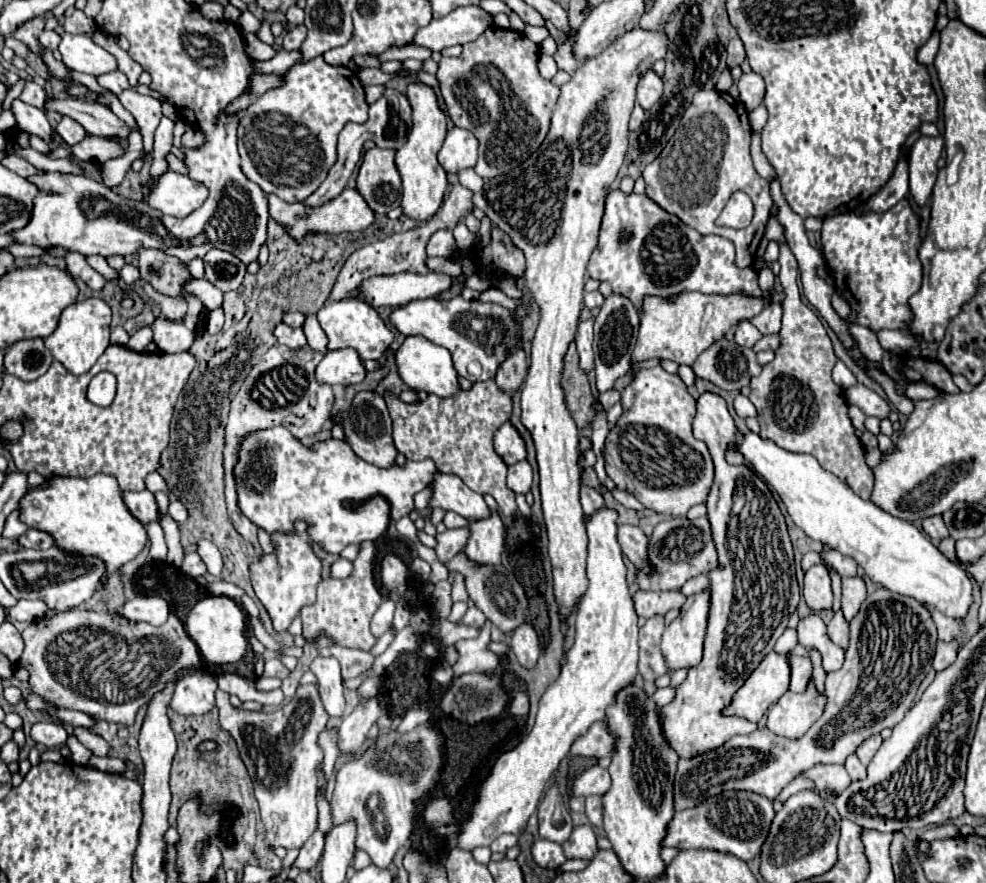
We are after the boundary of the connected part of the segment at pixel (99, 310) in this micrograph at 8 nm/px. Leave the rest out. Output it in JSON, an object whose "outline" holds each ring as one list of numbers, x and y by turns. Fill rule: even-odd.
{"outline":[[86,298,82,302,74,302,68,308,64,308,58,328,44,340,44,344,52,352,52,356,64,364,68,372,76,376,84,374,94,366,94,362,102,356,102,352,110,344,110,320,112,312,104,300]]}

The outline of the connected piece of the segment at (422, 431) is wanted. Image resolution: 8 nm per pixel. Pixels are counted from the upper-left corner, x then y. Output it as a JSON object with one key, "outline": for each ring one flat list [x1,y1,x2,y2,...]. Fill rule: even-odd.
{"outline":[[494,380,474,382,470,390,458,390,450,398,440,398,436,394,426,400,406,404,396,394,384,392,390,416,394,420,394,446,408,460,434,460,440,472,456,474,462,482,478,492,490,494,502,514,512,520,516,514,514,492,506,488,506,470,504,460,494,452,494,434,498,428,512,416,512,396,502,392]]}

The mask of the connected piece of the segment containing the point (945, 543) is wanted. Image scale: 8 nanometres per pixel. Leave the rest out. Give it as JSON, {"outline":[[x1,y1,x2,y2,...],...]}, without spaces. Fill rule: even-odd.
{"outline":[[942,538,942,540,940,540,940,544,938,544,938,548,940,548,940,552,942,552,946,558,950,558,954,564,958,564,958,566,960,566,962,562,956,558,956,550,954,550,954,544,956,544,956,542,954,542,952,538]]}

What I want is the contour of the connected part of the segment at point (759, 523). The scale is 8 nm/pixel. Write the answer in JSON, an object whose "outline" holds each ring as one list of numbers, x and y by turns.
{"outline":[[714,392,700,394,696,400,694,438,706,442,716,468,706,506,720,564,710,572,712,606,704,656,676,688,672,704,660,710,664,716,664,736,680,758,714,750,732,736,750,734,758,728,746,718,722,716,720,710,774,648,800,600,792,544,774,496,750,468,730,466,724,460,728,444,736,438,736,426,722,396]]}

